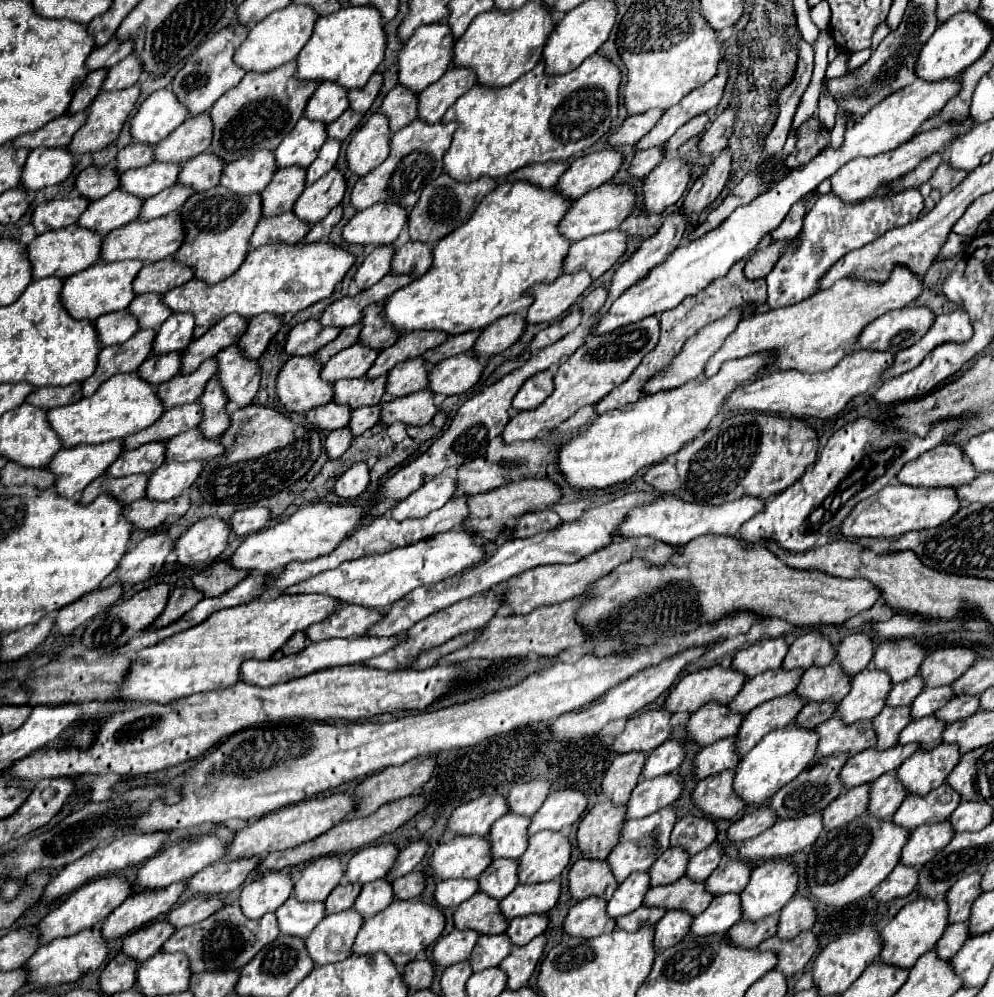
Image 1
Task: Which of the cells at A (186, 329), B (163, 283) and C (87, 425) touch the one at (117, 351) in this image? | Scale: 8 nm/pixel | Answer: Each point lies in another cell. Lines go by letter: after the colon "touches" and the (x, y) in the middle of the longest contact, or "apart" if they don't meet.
A: touches (152, 341)
B: apart
C: touches (106, 380)

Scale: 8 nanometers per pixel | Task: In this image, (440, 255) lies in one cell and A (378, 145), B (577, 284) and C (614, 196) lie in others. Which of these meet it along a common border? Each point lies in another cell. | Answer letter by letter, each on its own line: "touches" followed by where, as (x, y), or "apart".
A: apart
B: touches (538, 284)
C: touches (560, 222)

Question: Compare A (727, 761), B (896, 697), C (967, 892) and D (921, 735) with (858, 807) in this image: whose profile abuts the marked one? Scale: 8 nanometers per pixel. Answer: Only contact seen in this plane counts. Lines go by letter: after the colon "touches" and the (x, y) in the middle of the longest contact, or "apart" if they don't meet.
A: apart
B: apart
C: apart
D: apart

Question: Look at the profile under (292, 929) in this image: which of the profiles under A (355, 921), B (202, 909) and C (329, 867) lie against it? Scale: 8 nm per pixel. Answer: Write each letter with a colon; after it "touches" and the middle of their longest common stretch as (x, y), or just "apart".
A: touches (314, 927)
B: apart
C: touches (305, 901)

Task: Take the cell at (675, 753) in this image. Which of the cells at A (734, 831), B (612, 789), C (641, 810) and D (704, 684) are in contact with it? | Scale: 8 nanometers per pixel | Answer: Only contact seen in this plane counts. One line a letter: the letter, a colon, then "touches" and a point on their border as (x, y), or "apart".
A: apart
B: touches (642, 766)
C: touches (658, 775)
D: apart

